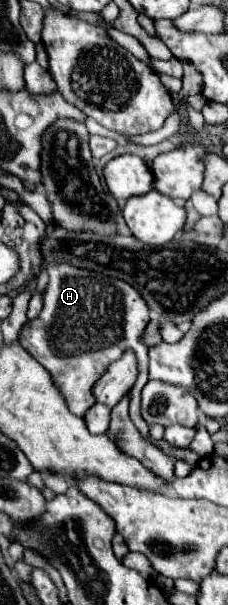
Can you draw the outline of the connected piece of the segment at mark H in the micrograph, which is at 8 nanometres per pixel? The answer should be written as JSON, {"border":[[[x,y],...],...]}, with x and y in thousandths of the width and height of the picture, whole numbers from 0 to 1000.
{"border":[[[285,435],[206,438],[206,455],[215,468],[189,481],[189,514],[162,527],[118,531],[92,540],[83,567],[224,617],[311,683],[364,689],[390,673],[417,669],[417,656],[399,653],[408,633],[461,617],[487,597],[531,593],[539,580],[575,577],[610,593],[610,626],[570,648],[575,696],[654,732],[680,732],[680,739],[697,739],[750,759],[811,762],[846,772],[882,759],[855,745],[662,726],[654,702],[618,689],[618,646],[649,631],[654,603],[645,574],[618,567],[618,550],[654,534],[654,507],[627,491],[531,461],[487,461],[417,448],[285,448]]]}

